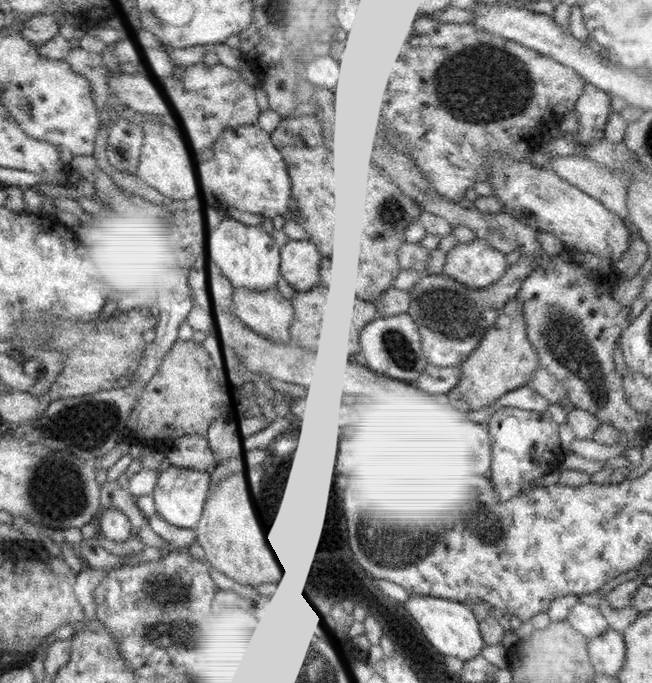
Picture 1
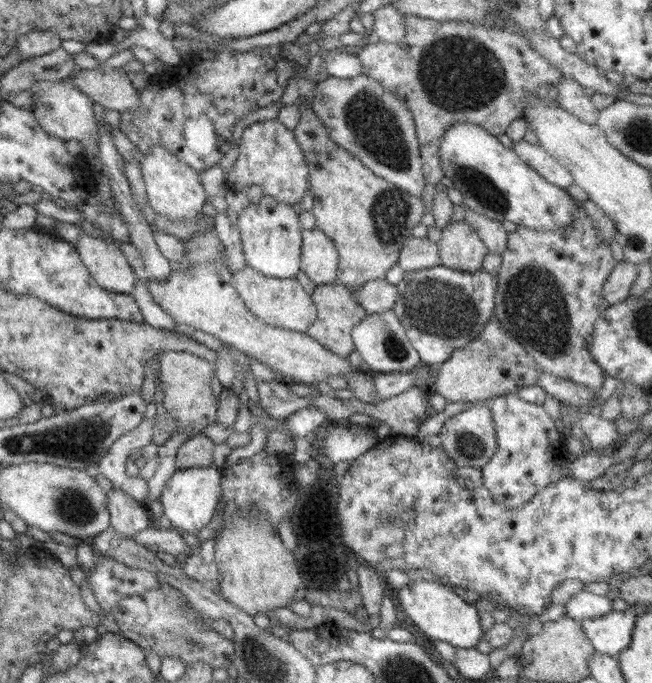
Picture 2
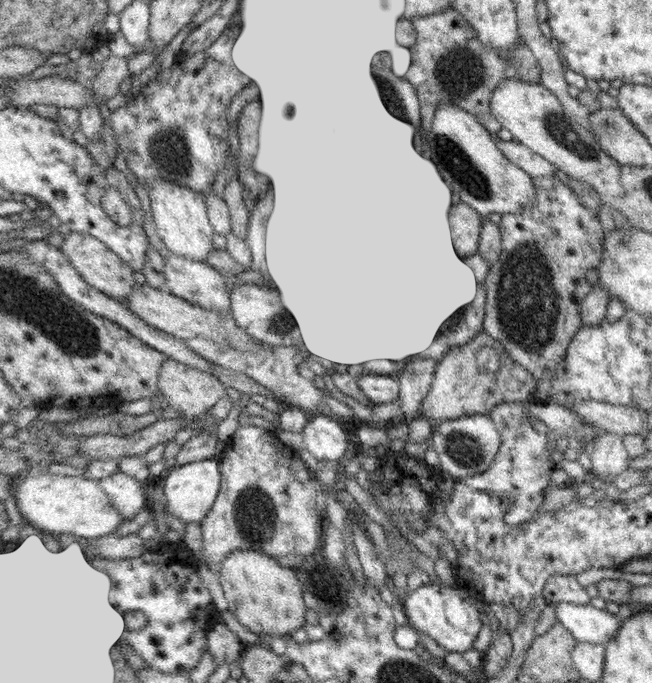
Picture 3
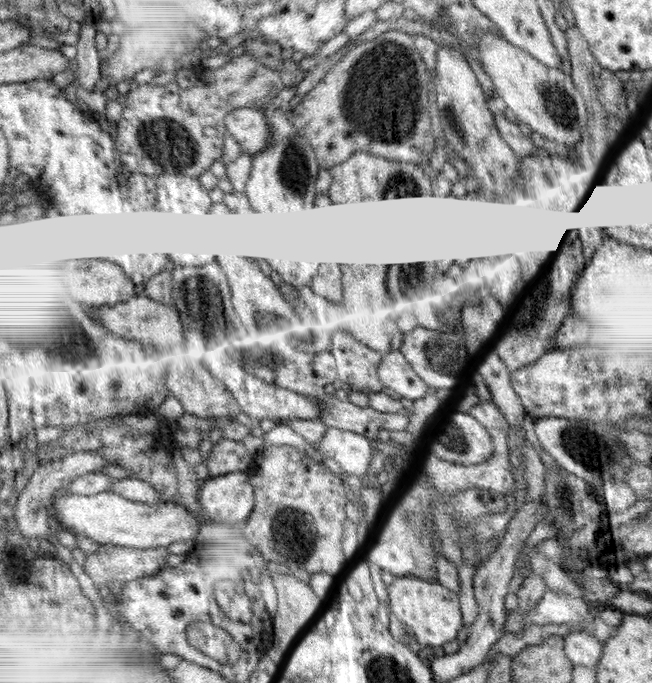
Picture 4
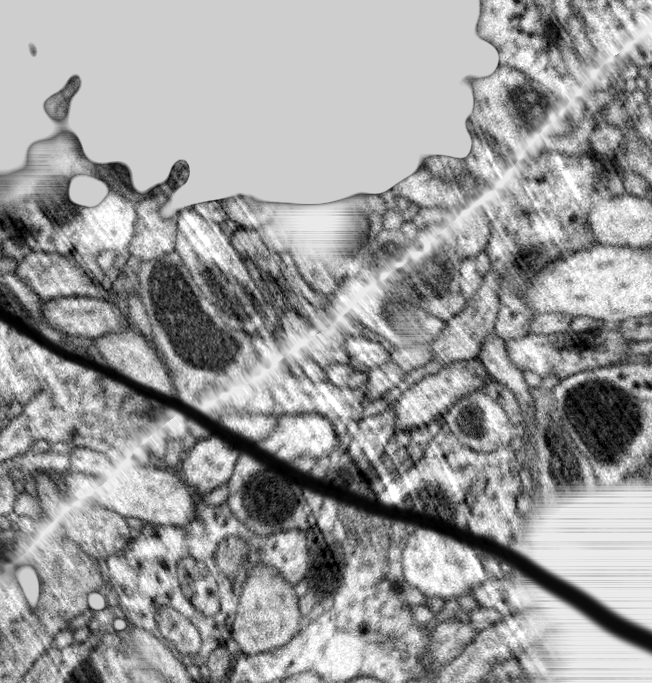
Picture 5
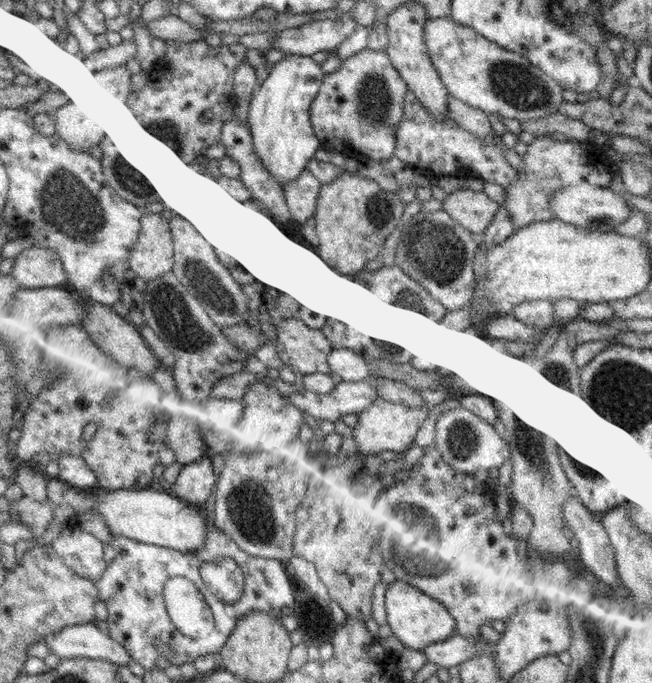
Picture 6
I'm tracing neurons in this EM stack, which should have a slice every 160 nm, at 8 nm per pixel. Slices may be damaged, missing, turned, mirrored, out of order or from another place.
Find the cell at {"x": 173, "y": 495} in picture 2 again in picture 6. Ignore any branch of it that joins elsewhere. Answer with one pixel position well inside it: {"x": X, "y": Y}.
{"x": 194, "y": 482}

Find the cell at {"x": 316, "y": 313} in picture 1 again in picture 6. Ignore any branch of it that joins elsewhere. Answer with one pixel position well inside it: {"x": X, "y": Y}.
{"x": 306, "y": 347}

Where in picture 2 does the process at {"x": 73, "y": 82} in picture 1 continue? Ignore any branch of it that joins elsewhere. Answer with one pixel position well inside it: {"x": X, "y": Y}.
{"x": 63, "y": 111}

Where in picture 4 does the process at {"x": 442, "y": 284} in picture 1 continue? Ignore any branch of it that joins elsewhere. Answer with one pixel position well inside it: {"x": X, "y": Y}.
{"x": 440, "y": 359}

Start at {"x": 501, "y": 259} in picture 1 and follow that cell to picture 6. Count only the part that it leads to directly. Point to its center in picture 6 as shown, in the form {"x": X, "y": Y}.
{"x": 474, "y": 210}

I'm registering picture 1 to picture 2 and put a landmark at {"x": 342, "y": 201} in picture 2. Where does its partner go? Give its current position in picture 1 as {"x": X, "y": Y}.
{"x": 316, "y": 203}

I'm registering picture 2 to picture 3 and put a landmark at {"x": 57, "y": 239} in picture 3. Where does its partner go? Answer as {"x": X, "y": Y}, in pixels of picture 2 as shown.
{"x": 58, "y": 238}

